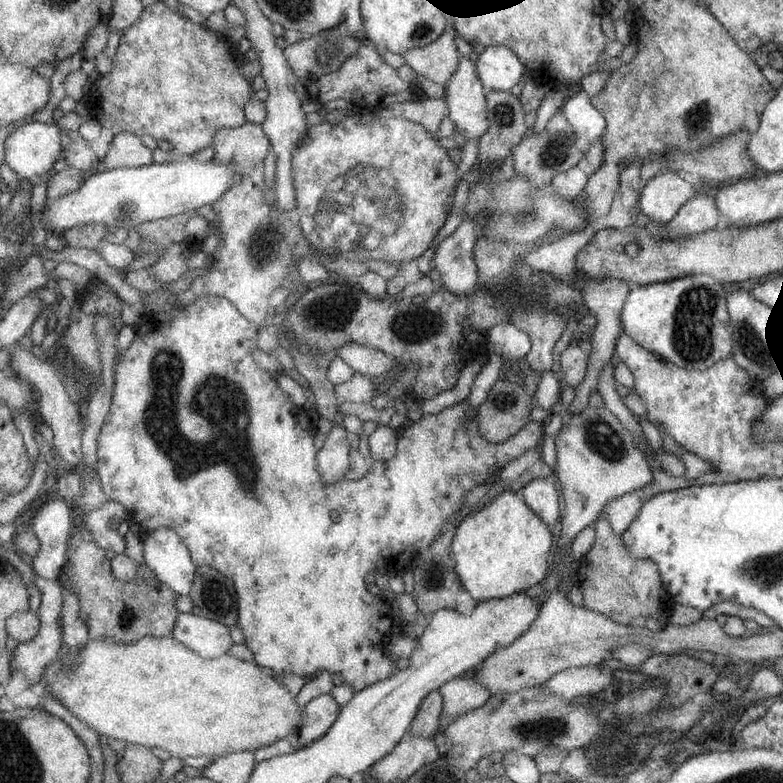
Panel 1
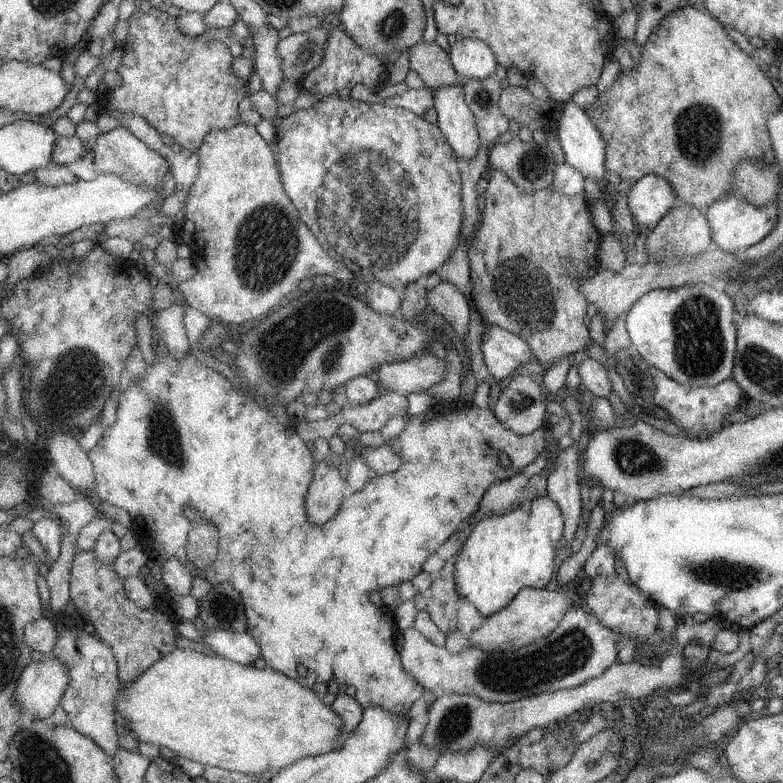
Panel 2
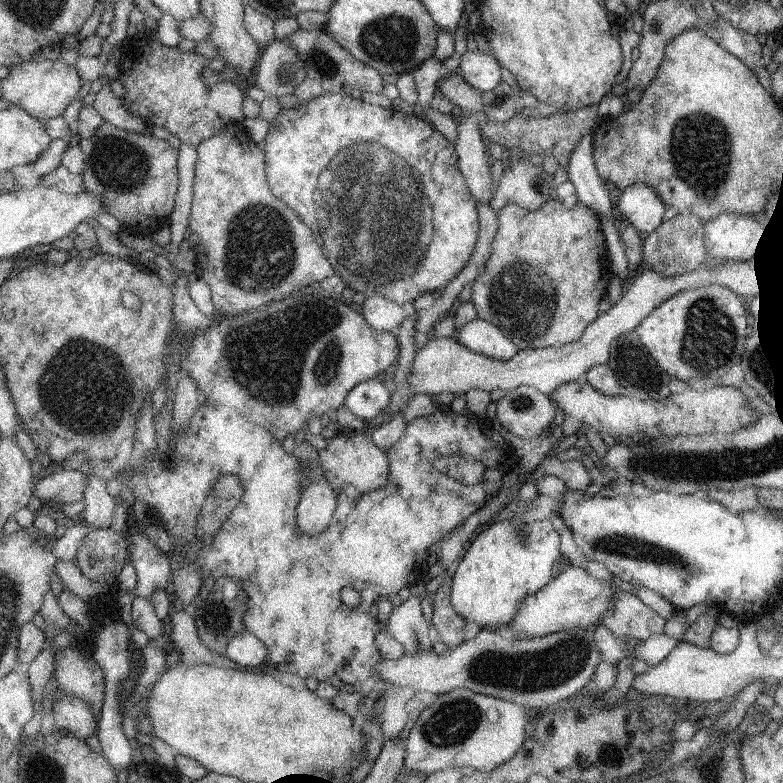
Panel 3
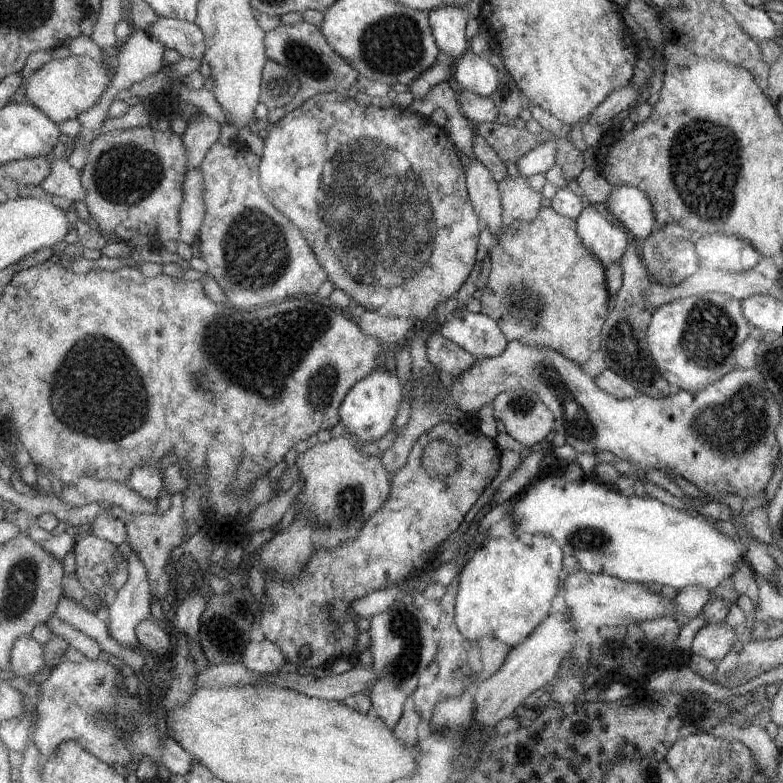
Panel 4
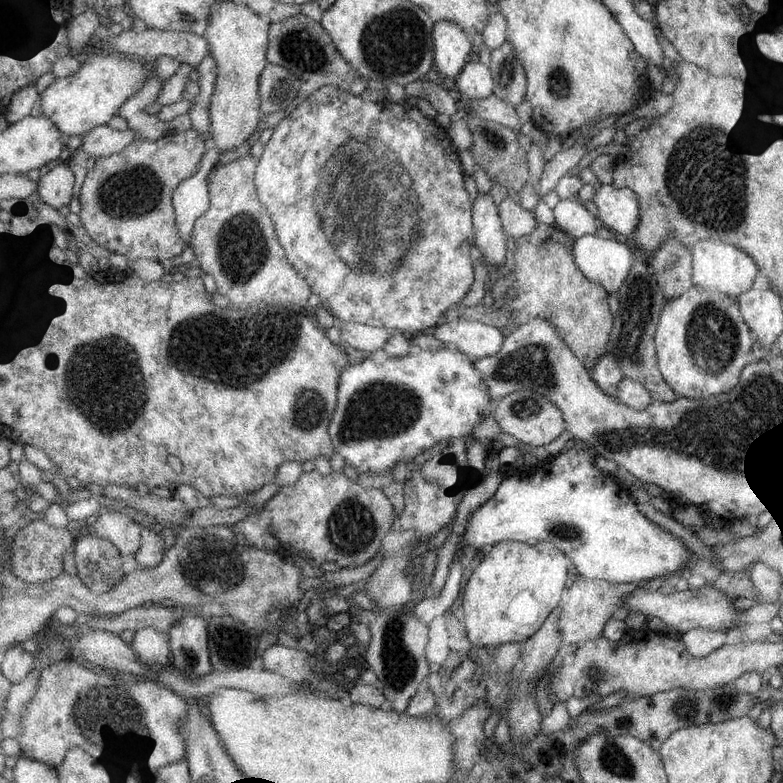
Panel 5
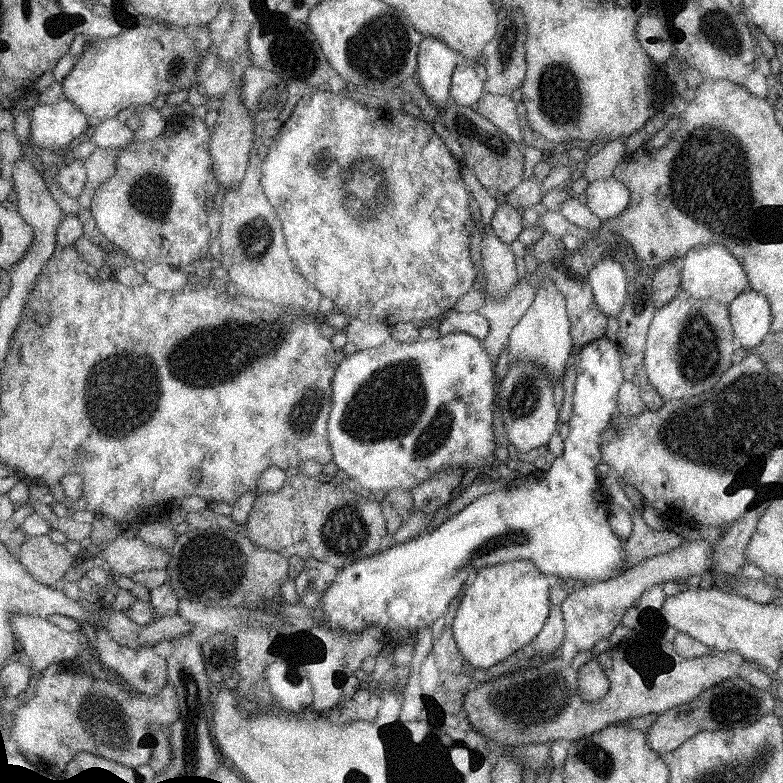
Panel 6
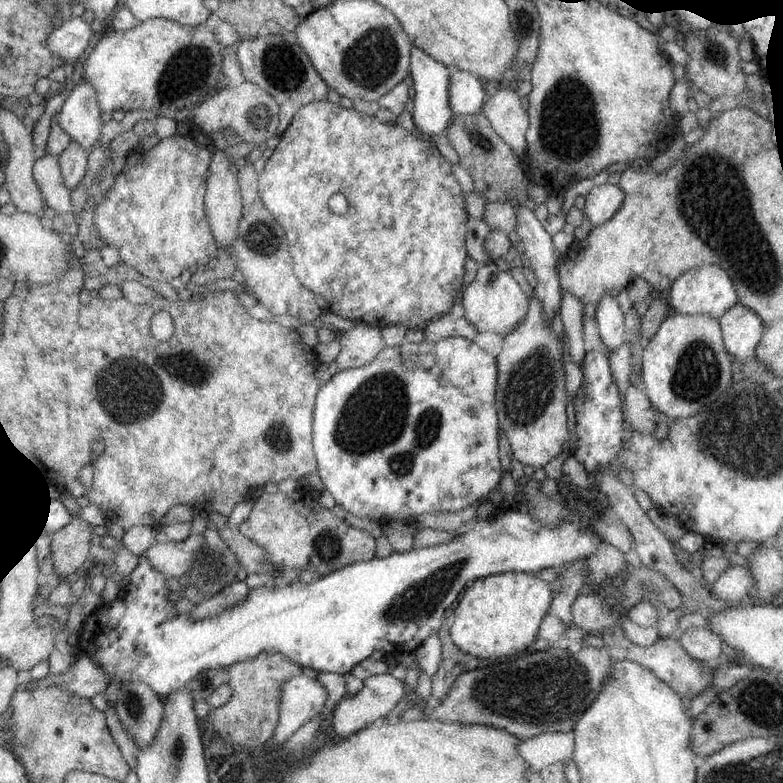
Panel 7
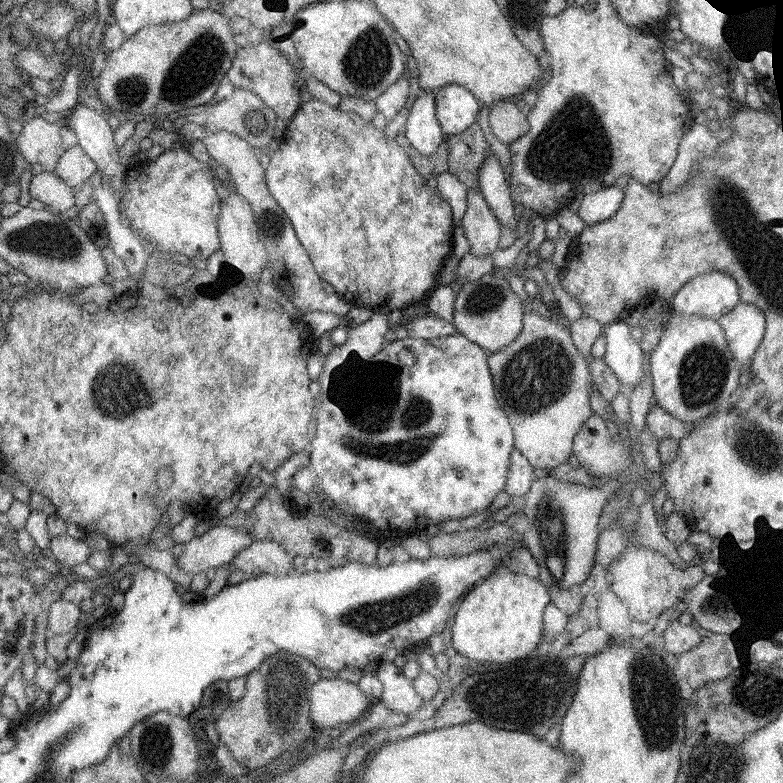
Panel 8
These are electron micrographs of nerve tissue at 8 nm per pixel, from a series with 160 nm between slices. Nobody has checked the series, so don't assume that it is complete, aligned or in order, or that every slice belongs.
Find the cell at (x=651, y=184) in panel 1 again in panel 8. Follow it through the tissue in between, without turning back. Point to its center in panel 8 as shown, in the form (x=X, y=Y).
(x=597, y=207)

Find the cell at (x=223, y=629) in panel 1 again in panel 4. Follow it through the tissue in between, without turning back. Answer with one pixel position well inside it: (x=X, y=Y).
(x=263, y=656)

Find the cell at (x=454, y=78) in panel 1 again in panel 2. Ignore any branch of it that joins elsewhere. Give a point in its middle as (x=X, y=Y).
(x=452, y=116)

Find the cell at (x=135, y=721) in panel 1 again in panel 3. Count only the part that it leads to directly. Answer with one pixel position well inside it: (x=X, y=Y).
(x=243, y=724)

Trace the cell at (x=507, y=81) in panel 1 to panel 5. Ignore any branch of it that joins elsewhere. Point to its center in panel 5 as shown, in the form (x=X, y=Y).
(x=476, y=81)

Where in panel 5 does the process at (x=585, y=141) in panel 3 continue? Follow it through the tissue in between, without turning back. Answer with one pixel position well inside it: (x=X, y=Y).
(x=607, y=262)

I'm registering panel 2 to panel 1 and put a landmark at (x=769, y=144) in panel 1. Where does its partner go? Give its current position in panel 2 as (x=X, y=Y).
(x=767, y=141)

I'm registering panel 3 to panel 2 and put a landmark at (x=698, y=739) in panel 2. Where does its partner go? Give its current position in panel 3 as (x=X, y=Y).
(x=704, y=738)

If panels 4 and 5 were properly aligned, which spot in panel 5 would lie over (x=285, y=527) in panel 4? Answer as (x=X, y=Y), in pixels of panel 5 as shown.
(x=291, y=534)

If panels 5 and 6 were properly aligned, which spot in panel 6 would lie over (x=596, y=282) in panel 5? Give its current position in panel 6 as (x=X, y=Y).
(x=596, y=276)

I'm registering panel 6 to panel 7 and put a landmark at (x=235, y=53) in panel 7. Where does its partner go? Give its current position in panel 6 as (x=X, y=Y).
(x=238, y=46)

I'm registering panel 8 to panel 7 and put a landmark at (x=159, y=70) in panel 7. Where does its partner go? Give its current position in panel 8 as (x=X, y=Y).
(x=154, y=75)

